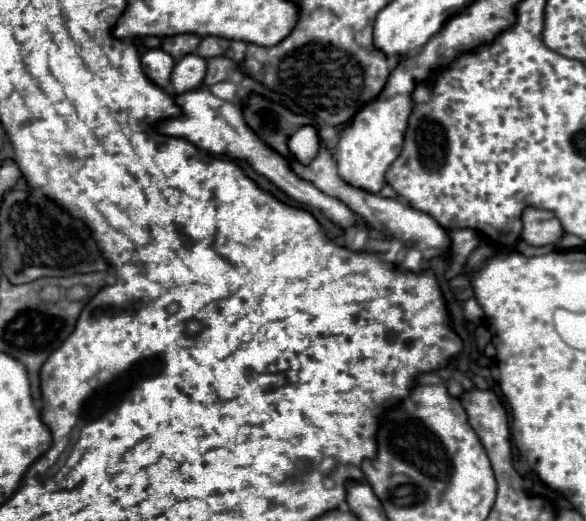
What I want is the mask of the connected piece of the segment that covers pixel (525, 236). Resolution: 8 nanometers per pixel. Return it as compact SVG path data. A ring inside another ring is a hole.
M528 206L522 212L522 240L532 246L556 244L562 238L564 230L556 214L550 210Z

